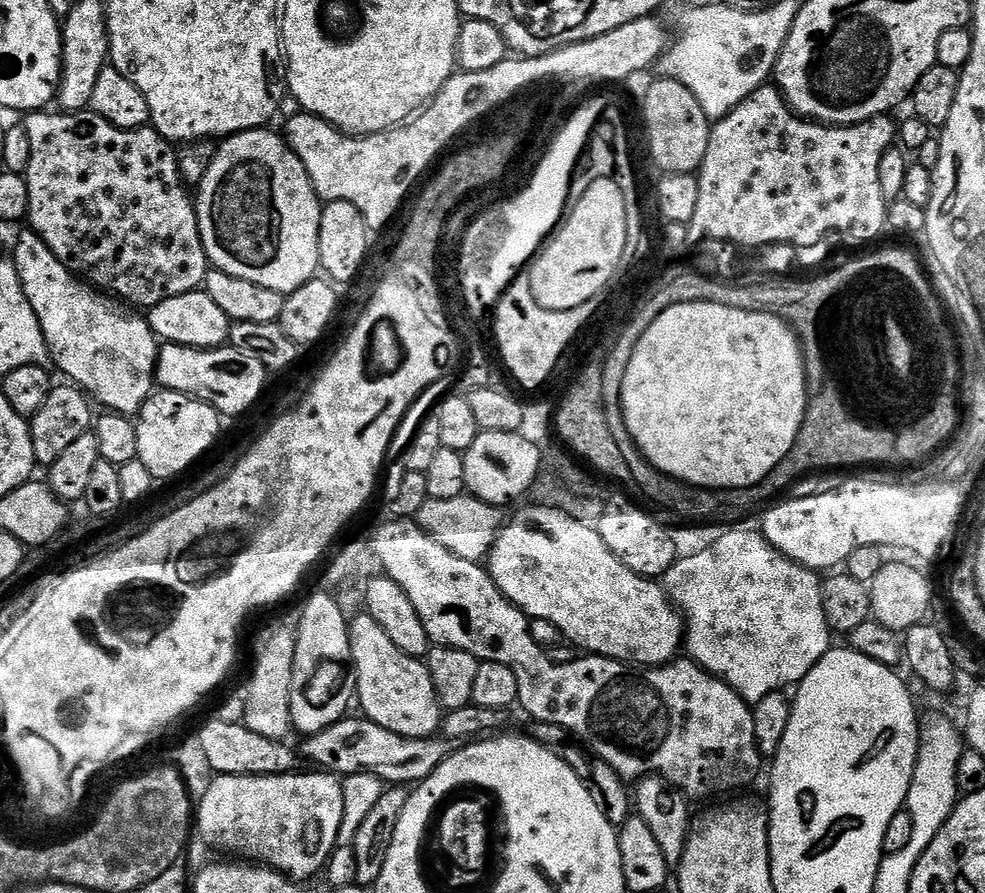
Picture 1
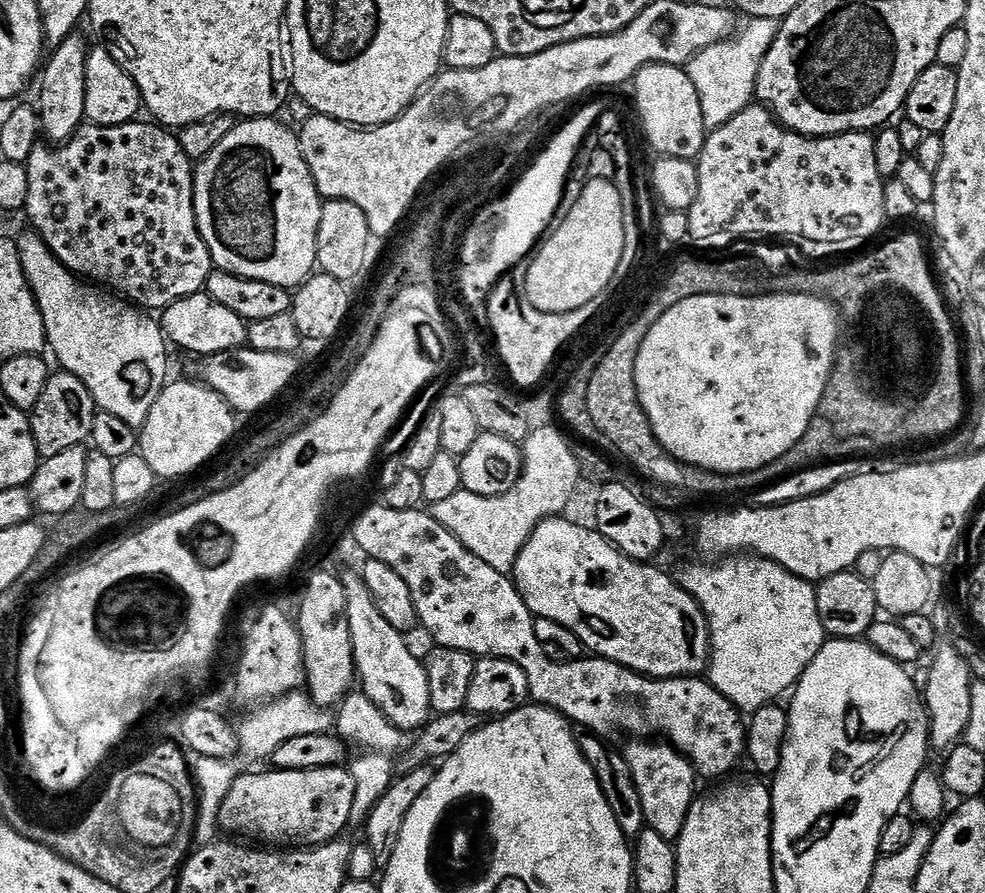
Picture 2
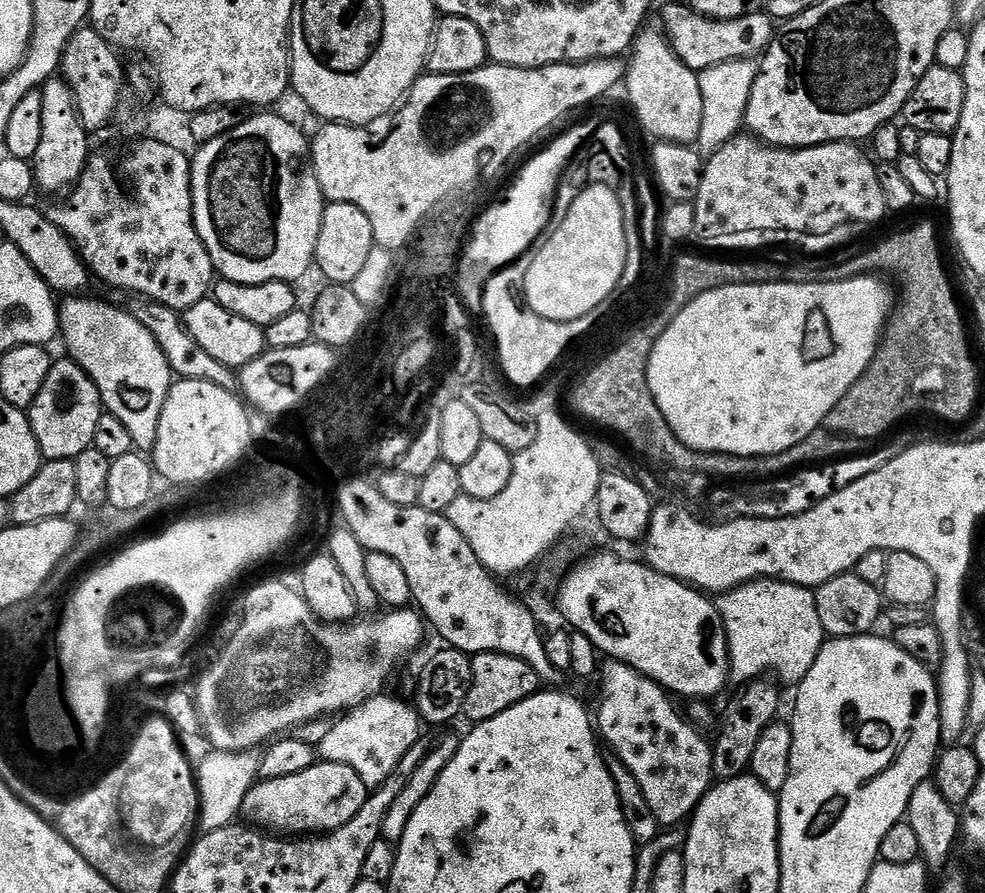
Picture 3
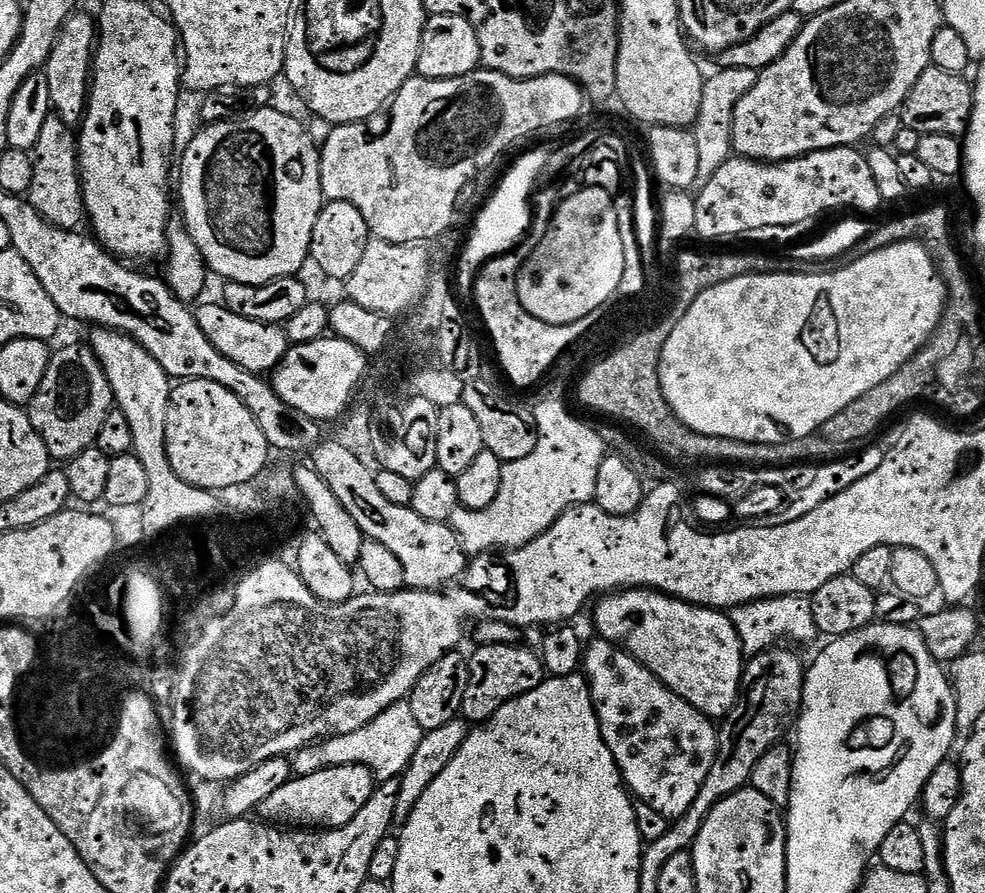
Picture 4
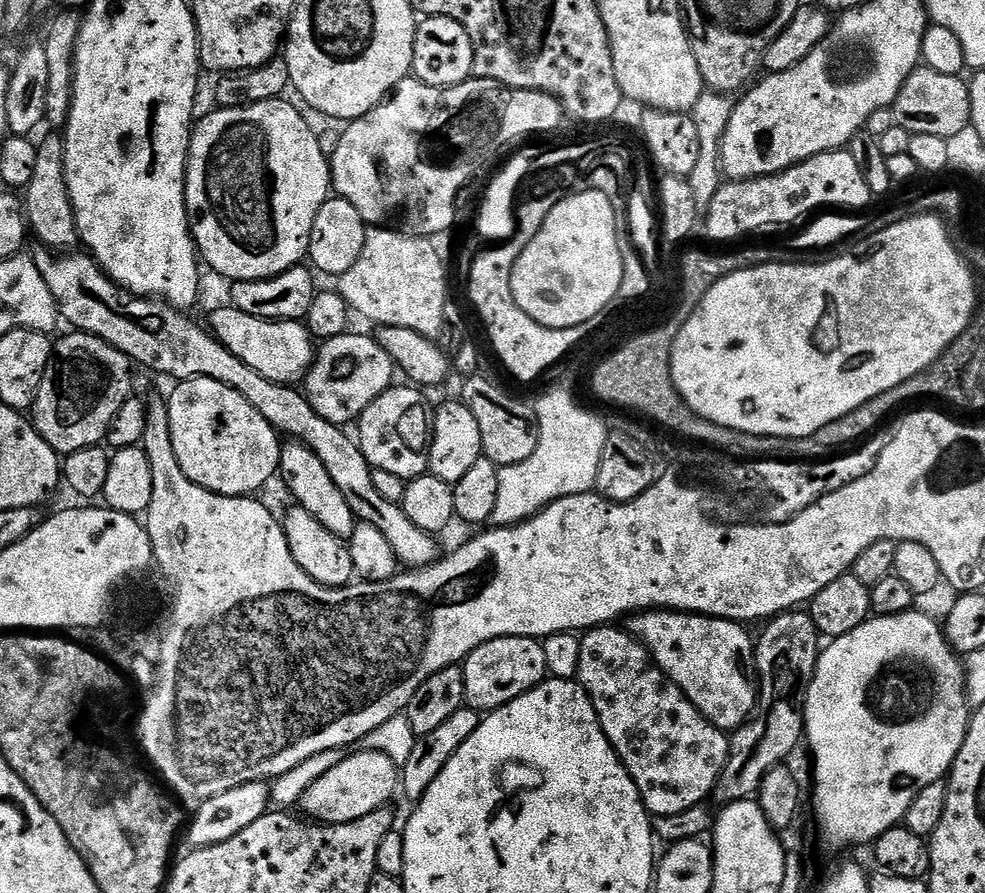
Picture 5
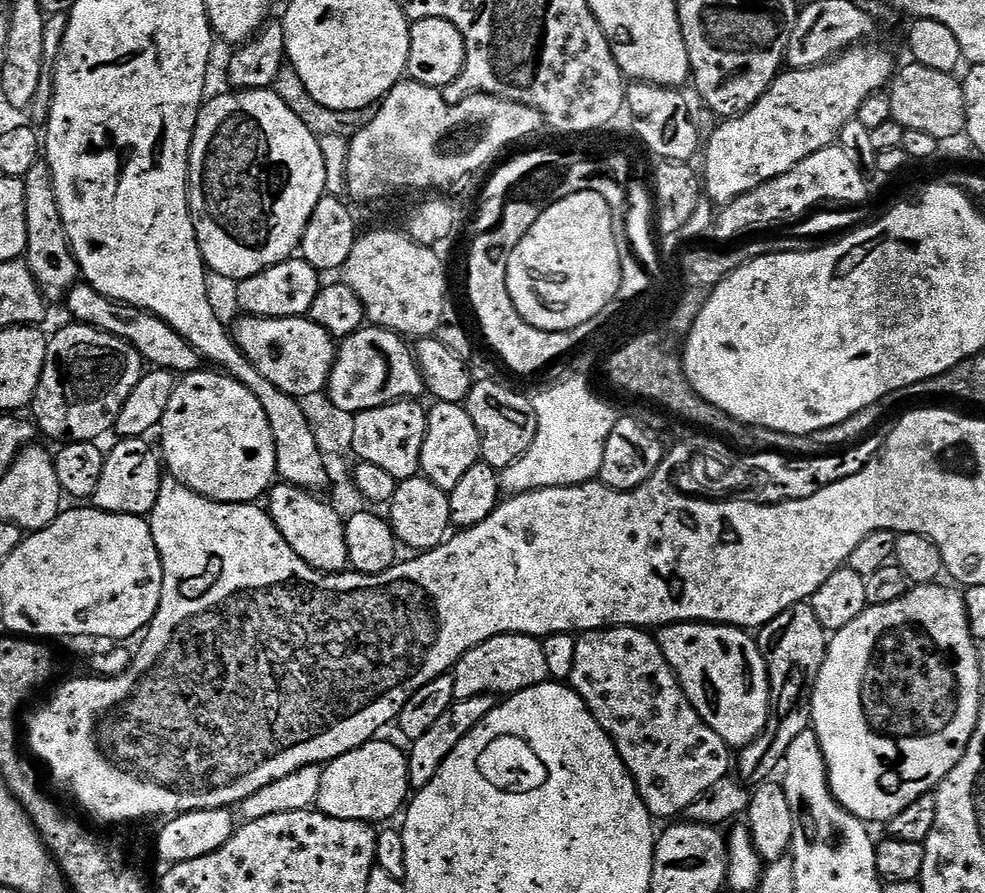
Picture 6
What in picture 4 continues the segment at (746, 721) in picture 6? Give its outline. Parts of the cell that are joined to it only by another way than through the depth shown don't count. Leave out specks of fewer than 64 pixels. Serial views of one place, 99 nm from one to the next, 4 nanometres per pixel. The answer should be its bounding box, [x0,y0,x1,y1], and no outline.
[591,588,746,718]

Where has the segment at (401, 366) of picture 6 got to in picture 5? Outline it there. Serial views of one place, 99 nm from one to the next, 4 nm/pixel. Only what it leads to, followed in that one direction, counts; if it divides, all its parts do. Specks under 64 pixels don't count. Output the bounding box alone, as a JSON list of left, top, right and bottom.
[302,334,398,426]

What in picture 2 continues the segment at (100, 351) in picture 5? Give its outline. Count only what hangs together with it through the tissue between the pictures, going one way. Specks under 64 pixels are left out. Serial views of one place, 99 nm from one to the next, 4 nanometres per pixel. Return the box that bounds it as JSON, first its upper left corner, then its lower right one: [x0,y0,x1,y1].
[30,371,97,460]

